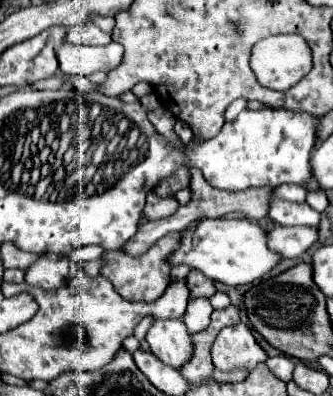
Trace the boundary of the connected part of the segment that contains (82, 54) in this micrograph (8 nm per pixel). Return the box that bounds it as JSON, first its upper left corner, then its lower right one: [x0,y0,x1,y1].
[57,41,123,75]

